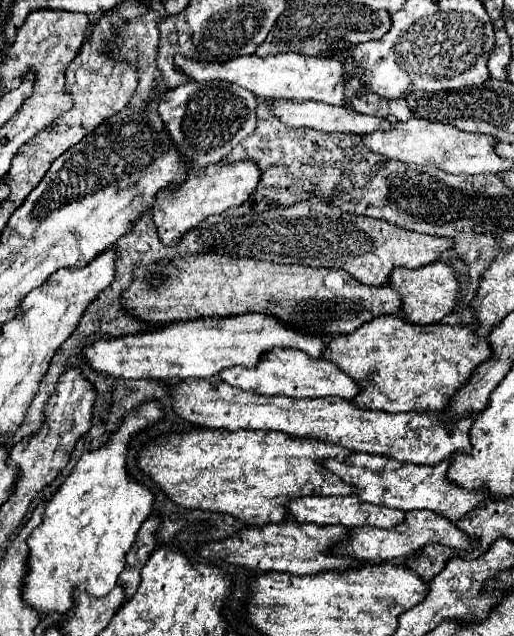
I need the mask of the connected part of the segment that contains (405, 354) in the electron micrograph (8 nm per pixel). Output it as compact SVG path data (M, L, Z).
M380 315L366 325L358 327L354 333L332 337L332 341L324 347L322 357L338 365L348 377L352 377L360 385L360 393L352 399L352 403L360 409L402 413L402 411L444 411L448 401L456 393L460 385L470 379L470 373L492 355L486 337L474 335L470 327L460 325L414 325L406 323L402 317Z

